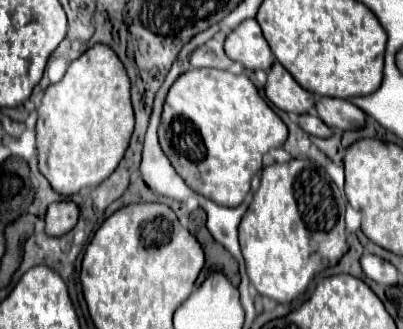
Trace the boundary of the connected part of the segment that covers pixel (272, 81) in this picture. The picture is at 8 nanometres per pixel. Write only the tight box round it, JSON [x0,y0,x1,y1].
[266,60,316,114]

